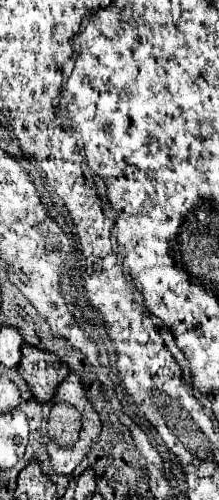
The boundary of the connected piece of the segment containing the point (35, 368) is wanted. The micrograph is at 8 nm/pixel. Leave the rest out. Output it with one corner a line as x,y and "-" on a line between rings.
34,345
22,347
22,361
20,371
26,383
30,385
34,397
40,403
52,401
56,395
58,385
70,375
70,369
58,355
50,351
42,351

